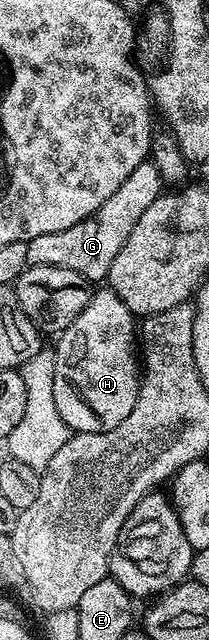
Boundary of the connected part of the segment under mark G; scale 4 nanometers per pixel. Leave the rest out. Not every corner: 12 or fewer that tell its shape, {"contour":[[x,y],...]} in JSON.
{"contour":[[156,163],[93,216],[27,243],[27,262],[104,281],[135,222],[163,195]]}

